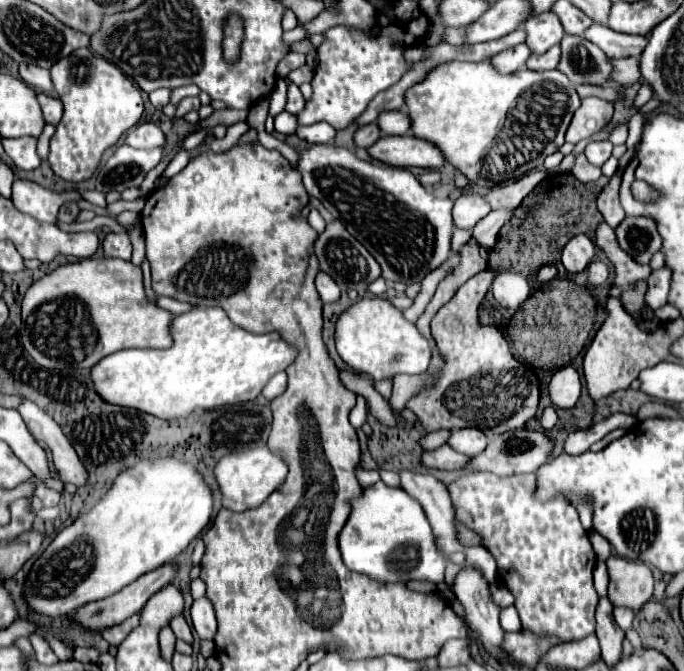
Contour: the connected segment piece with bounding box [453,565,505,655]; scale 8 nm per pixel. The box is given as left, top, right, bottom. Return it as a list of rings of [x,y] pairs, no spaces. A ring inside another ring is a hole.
[[[463,567],[455,581],[453,593],[463,603],[465,613],[469,613],[469,623],[481,631],[481,643],[493,655],[493,643],[501,643],[501,635],[505,633],[499,625],[501,607],[491,599],[489,581],[481,575],[477,567]]]

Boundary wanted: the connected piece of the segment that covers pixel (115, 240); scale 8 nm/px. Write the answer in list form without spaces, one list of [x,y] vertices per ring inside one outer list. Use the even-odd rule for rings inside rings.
[[[109,233],[103,239],[103,251],[107,257],[119,257],[129,261],[131,259],[131,239],[127,233]]]

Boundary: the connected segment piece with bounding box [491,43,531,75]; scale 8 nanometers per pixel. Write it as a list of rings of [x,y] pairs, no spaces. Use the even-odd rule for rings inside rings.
[[[523,43],[523,45],[513,47],[513,51],[505,51],[505,53],[497,55],[497,59],[491,59],[491,63],[497,67],[497,71],[501,71],[505,75],[505,73],[513,73],[513,71],[519,71],[521,67],[525,67],[529,57],[531,57],[531,49]]]

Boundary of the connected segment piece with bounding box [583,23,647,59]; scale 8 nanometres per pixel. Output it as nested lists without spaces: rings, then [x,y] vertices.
[[[593,23],[583,37],[595,43],[609,59],[623,59],[623,57],[639,57],[647,45],[647,37],[641,35],[625,35],[609,29],[607,25]]]

